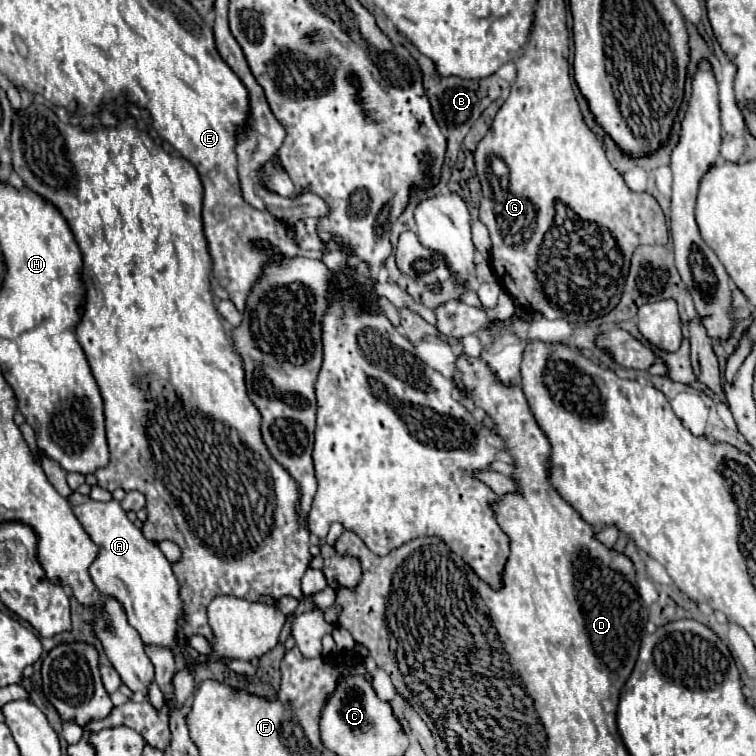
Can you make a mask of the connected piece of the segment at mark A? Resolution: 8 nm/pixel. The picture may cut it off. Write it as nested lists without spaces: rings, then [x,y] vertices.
[[[71,492],[67,500],[93,544],[99,546],[97,558],[89,566],[89,576],[97,590],[123,604],[129,624],[141,634],[143,642],[173,650],[179,644],[177,632],[181,628],[179,618],[183,614],[183,602],[179,602],[179,584],[175,582],[175,574],[165,554],[129,522],[117,500],[97,502],[79,492]]]

